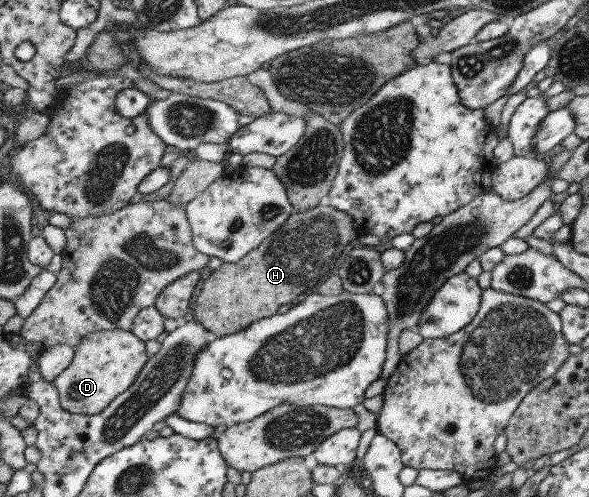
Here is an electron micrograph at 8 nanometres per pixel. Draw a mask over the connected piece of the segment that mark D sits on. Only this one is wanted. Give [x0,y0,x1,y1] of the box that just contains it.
[54,329,150,414]

